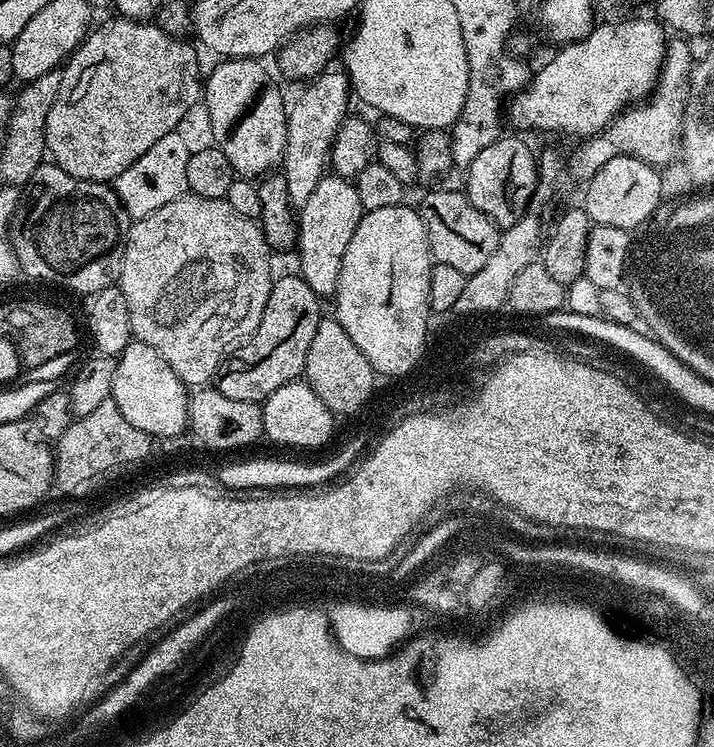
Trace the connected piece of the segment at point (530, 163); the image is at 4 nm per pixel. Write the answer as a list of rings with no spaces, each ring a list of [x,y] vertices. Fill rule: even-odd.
[[[501,135],[500,138],[479,151],[478,158],[470,163],[466,169],[468,177],[462,185],[468,200],[495,222],[497,228],[503,230],[514,226],[525,212],[536,194],[538,183],[538,156],[532,153],[532,148],[519,135]],[[517,136],[517,137],[516,137]]]

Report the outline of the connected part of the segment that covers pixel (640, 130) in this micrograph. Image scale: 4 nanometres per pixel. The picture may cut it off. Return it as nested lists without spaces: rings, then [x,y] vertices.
[[[672,39],[667,41],[664,64],[660,67],[660,79],[656,81],[651,96],[647,97],[643,102],[637,102],[625,108],[603,132],[599,132],[596,136],[581,139],[577,143],[580,145],[573,150],[572,157],[567,157],[566,160],[566,172],[571,179],[573,176],[574,179],[580,180],[580,182],[587,182],[590,178],[594,178],[594,174],[598,169],[606,166],[606,162],[610,162],[610,158],[618,158],[619,156],[633,156],[653,166],[668,164],[672,159],[675,161],[679,157],[680,135],[682,134],[682,122],[684,121],[684,102],[688,94],[688,81],[692,79],[694,55],[692,56],[692,48],[688,45],[691,43],[687,39]]]

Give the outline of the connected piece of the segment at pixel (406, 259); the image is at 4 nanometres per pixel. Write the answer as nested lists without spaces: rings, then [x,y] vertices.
[[[401,202],[365,212],[358,222],[358,230],[354,230],[354,238],[350,238],[350,246],[346,246],[346,254],[342,254],[342,270],[334,293],[334,319],[350,334],[350,342],[366,354],[373,373],[384,378],[392,372],[404,372],[415,362],[430,331],[430,274],[434,261],[419,211],[406,205]]]

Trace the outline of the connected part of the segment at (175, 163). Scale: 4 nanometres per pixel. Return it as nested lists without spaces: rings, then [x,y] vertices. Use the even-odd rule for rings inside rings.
[[[179,131],[166,134],[166,138],[154,142],[154,146],[150,146],[150,150],[146,150],[146,154],[142,154],[142,158],[134,162],[134,166],[122,170],[122,174],[116,176],[116,196],[132,220],[146,218],[146,214],[154,214],[154,210],[166,206],[166,202],[174,202],[188,192],[186,162],[190,147],[180,135]]]

